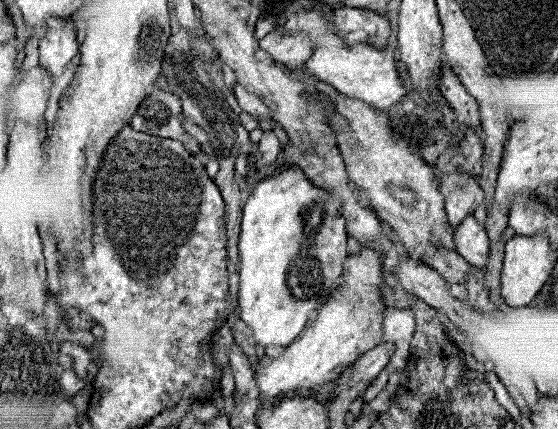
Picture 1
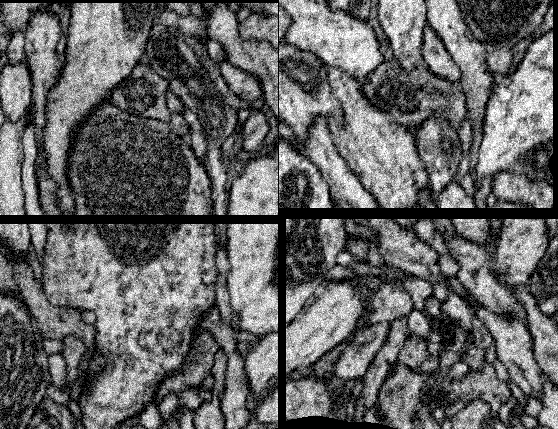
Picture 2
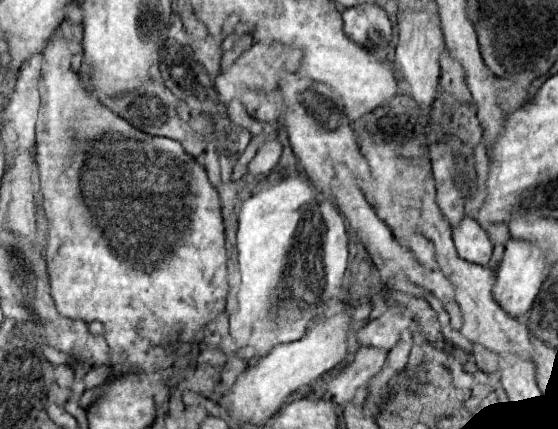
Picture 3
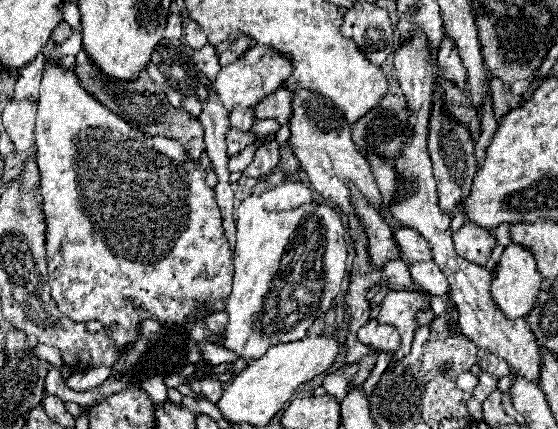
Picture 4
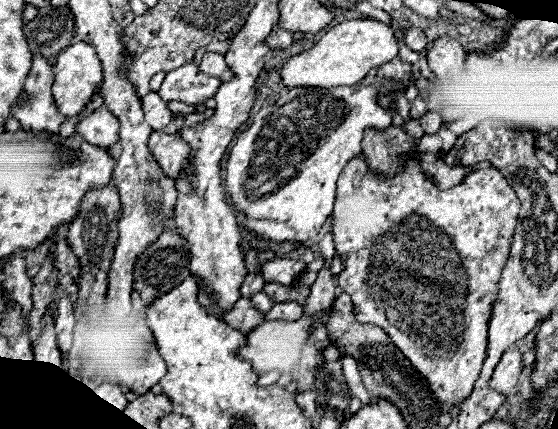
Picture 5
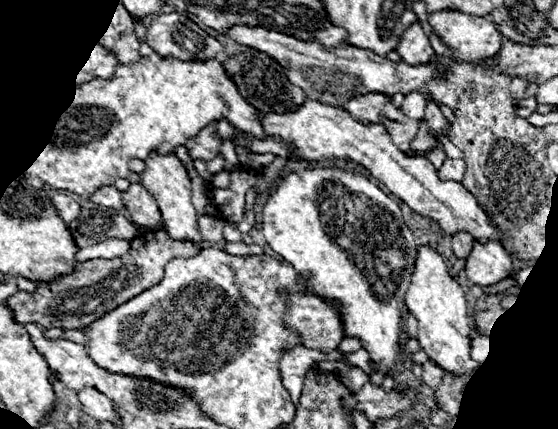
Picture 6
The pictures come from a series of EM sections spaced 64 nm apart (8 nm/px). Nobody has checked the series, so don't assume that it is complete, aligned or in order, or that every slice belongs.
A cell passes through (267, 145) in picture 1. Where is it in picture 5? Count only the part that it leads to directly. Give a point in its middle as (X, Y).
(284, 271)

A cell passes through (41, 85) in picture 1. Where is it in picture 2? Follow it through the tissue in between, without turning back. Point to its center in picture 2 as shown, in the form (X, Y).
(14, 87)

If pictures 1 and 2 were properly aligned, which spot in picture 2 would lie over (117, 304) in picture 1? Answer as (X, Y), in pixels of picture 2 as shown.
(107, 292)

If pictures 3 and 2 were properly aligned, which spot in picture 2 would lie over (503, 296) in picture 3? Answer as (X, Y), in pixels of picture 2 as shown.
(501, 272)

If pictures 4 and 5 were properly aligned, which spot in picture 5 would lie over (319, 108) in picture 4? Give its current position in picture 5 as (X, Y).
(209, 304)

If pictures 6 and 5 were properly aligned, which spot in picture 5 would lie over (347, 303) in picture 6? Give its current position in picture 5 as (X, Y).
(367, 140)

